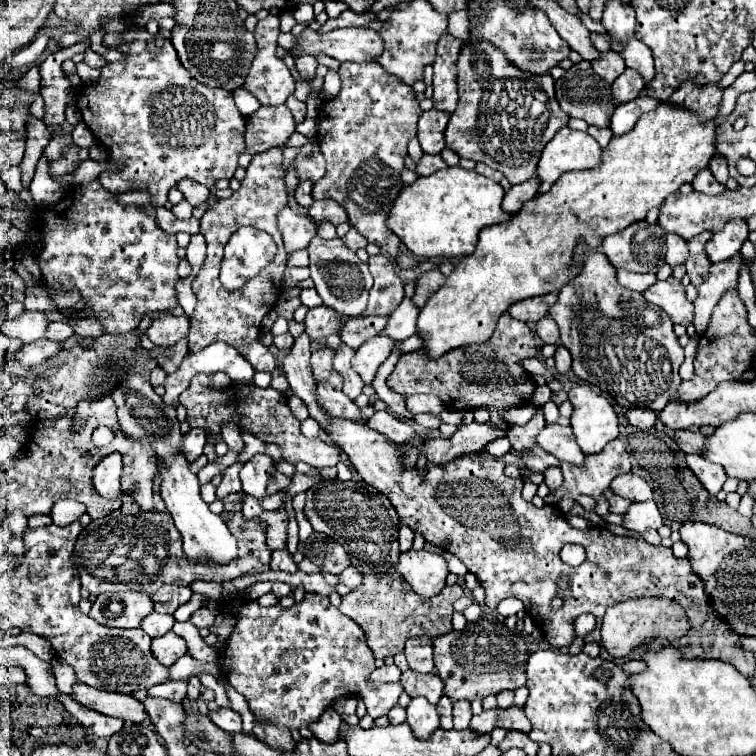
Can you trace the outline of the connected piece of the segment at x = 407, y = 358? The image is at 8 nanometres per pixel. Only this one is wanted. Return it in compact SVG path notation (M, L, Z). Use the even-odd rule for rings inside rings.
M504 312L498 322L498 330L484 344L450 350L436 360L426 356L424 350L402 354L394 372L388 376L388 386L402 396L432 392L440 396L446 410L476 410L486 406L490 410L490 422L500 424L500 428L508 428L500 418L500 410L528 402L536 388L530 374L520 366L522 358L536 356L536 340L524 322L516 320L514 328L514 318L510 318L508 312Z

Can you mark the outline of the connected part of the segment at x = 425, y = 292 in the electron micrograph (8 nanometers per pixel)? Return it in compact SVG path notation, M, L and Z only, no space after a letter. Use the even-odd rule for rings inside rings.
M430 270L426 274L422 274L416 280L416 294L412 296L412 302L422 308L426 304L426 300L446 282L446 276L440 270Z

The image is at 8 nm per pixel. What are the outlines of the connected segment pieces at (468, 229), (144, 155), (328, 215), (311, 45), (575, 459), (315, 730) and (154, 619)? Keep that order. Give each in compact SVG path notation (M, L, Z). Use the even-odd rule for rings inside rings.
M452 166L430 176L418 176L412 184L404 184L392 204L386 226L414 256L464 258L474 252L482 228L502 224L510 218L510 214L500 208L502 198L504 190L498 182L488 180L474 170Z
M132 26L132 28L124 30L122 32L122 44L118 46L118 50L122 54L126 54L128 58L124 58L120 62L108 62L102 68L102 74L100 74L98 82L92 84L92 86L82 86L80 92L78 92L78 98L76 98L76 106L78 106L80 114L82 114L82 120L86 122L87 126L92 128L92 133L98 138L98 142L108 150L110 162L124 164L126 166L124 170L106 170L106 172L102 172L100 174L100 182L104 184L104 188L108 188L114 194L122 194L122 192L140 188L140 190L146 190L146 192L152 194L152 204L154 206L164 206L166 200L168 200L168 190L174 188L184 178L190 178L190 180L194 180L198 184L204 184L206 188L212 188L214 182L220 180L220 178L228 178L230 180L234 176L236 168L238 168L240 154L246 150L246 144L244 144L244 124L246 124L246 116L240 114L240 110L236 108L234 98L232 98L232 92L224 92L222 88L204 88L204 84L198 84L198 80L192 80L192 76L188 76L188 70L180 64L172 42L168 38L164 38L162 34L150 34L144 26Z
M318 200L318 202L314 202L310 206L308 214L316 220L316 224L330 222L330 224L338 226L338 224L342 224L342 222L348 220L344 208L340 208L340 204L336 204L334 200Z
M306 26L302 34L296 36L296 44L290 54L294 58L306 54L326 54L340 62L368 62L376 60L382 50L384 42L380 40L378 32L368 28L342 28L328 34L318 34L310 26Z
M546 424L542 428L542 432L536 436L536 442L546 452L556 456L560 462L568 462L568 464L576 464L576 466L580 466L584 462L584 452L576 444L570 426Z
M326 708L322 712L322 716L310 724L310 732L314 734L314 738L326 742L326 744L332 744L338 740L338 732L340 732L340 724L342 724L342 718L338 712L334 712L332 708Z
M152 612L152 614L148 614L148 618L140 624L140 628L142 628L150 638L158 638L158 636L164 636L166 632L170 632L170 630L172 630L172 624L174 624L174 616Z

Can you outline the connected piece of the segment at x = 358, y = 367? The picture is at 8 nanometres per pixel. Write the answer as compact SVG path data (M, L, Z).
M374 336L356 350L356 356L352 358L352 368L360 374L364 384L372 384L378 372L378 366L388 358L392 348L394 348L394 342L390 338Z

